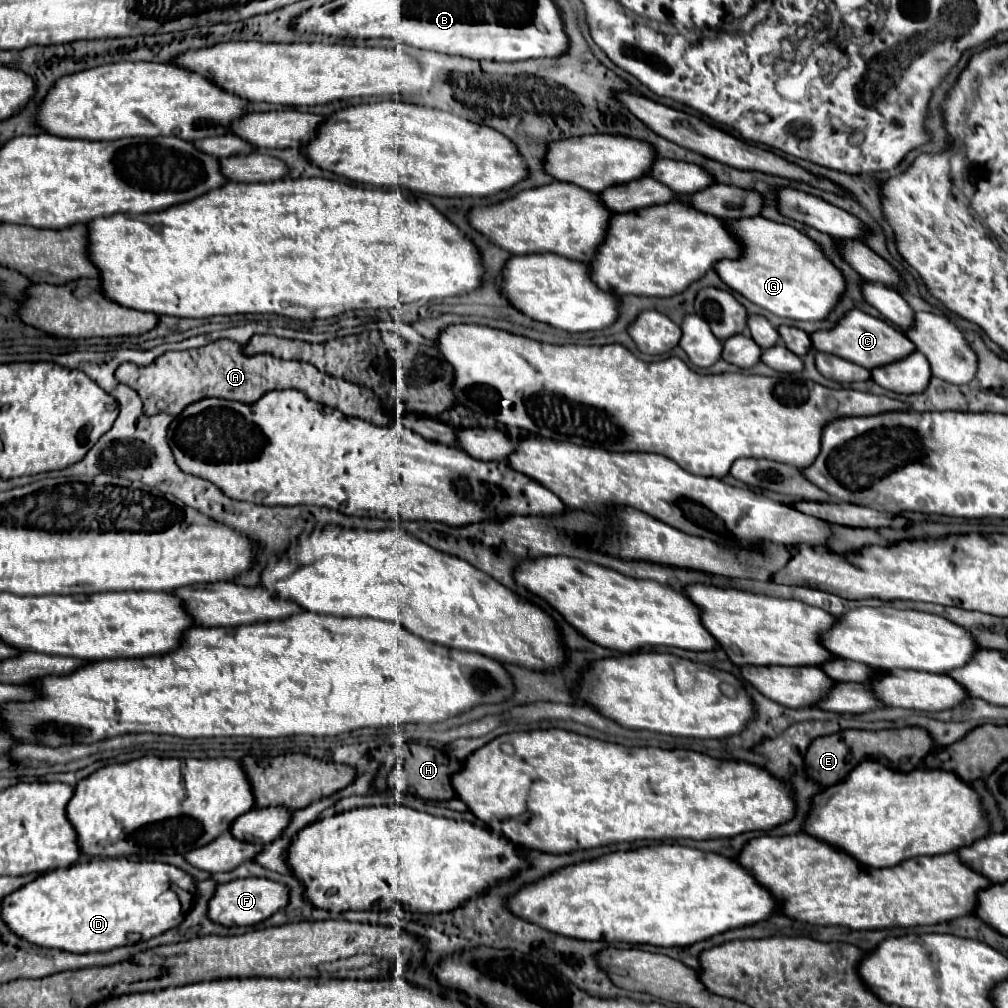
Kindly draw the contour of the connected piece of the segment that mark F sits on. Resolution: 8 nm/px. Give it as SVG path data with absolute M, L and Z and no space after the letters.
M244 878L220 884L214 898L208 904L208 916L222 926L250 926L270 918L274 912L286 908L288 904L288 886L266 880L266 878Z

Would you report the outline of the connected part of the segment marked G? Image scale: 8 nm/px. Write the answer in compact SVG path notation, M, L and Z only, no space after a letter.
M762 216L728 220L728 232L742 246L738 260L720 260L714 266L714 272L728 288L780 318L824 320L836 306L838 296L844 292L844 278L808 236Z

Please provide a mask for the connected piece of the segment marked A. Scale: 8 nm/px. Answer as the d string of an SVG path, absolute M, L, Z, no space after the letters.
M216 340L196 350L166 352L148 366L122 364L116 370L116 378L140 394L144 412L148 416L154 416L160 412L178 416L186 406L202 398L224 398L224 400L230 398L238 402L256 402L266 392L294 388L294 390L304 392L310 400L320 402L324 406L332 406L348 416L364 418L368 422L382 424L382 426L394 422L392 416L382 412L380 404L374 400L372 390L362 388L344 378L328 376L320 372L316 366L306 364L306 362L280 360L270 354L246 356L242 352L242 346L234 340Z

